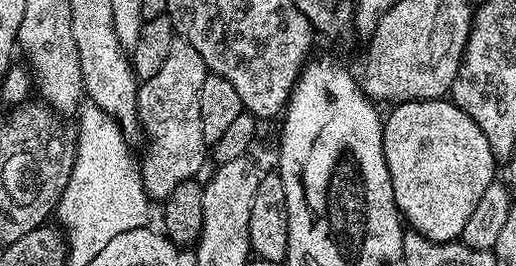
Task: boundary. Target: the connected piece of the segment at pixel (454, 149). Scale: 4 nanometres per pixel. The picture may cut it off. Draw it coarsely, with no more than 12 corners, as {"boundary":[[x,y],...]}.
{"boundary":[[448,98],[383,119],[402,220],[460,240],[499,160]]}

